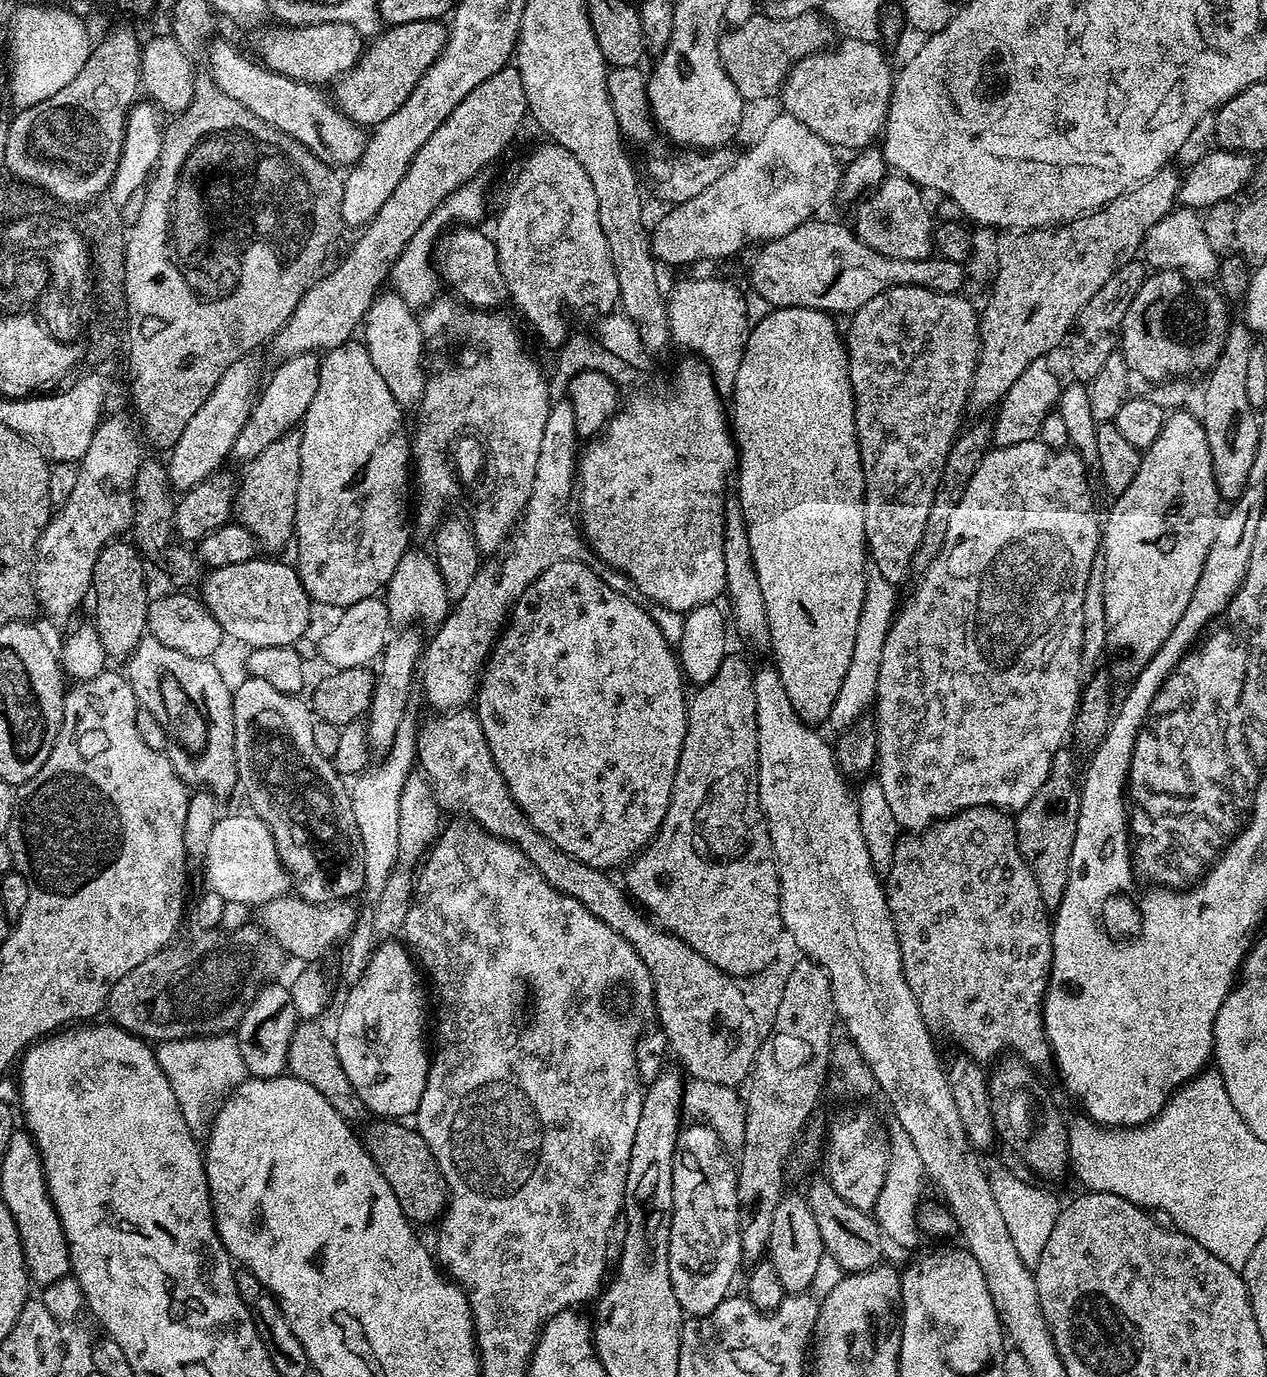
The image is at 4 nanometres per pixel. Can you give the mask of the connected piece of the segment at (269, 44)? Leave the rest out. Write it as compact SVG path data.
M330 21L324 25L305 28L285 26L274 28L276 29L262 33L256 40L257 46L260 47L259 59L271 72L277 72L286 78L294 78L303 84L331 85L347 74L364 55L365 37L360 36L353 27L343 25L342 22Z

